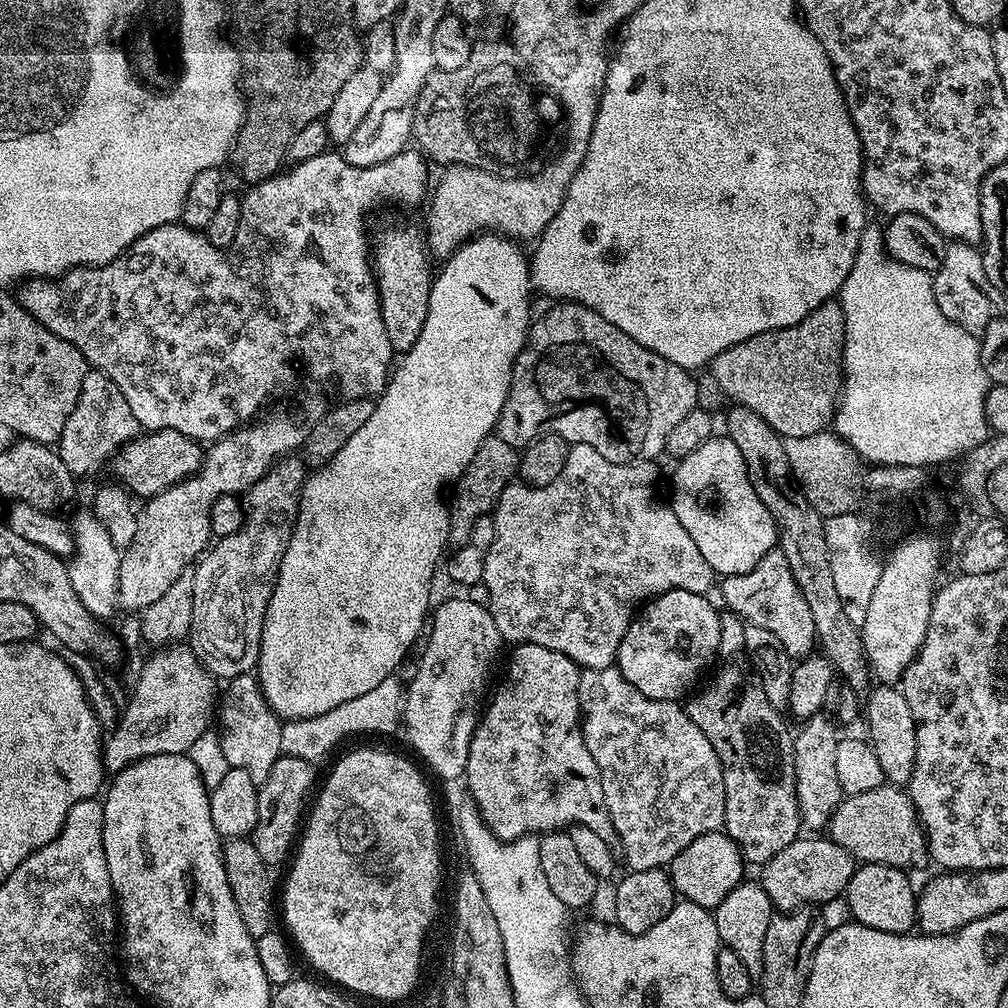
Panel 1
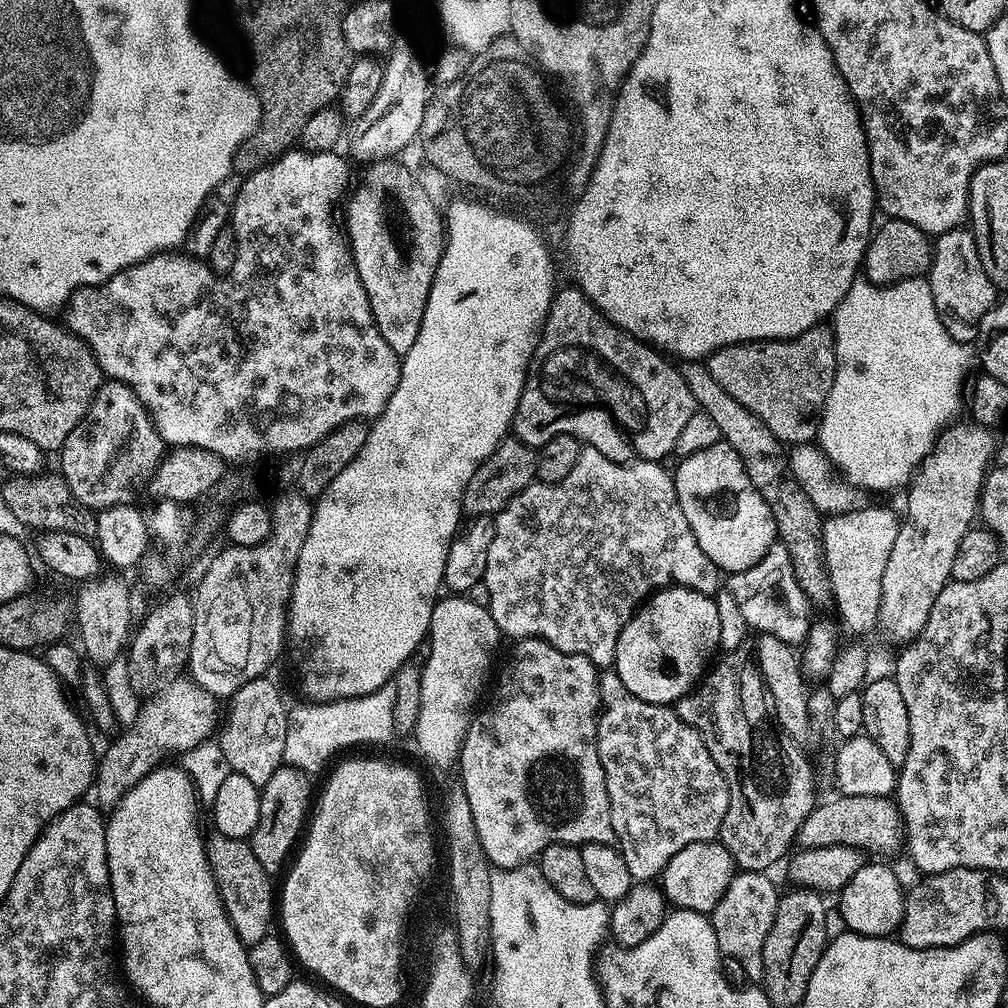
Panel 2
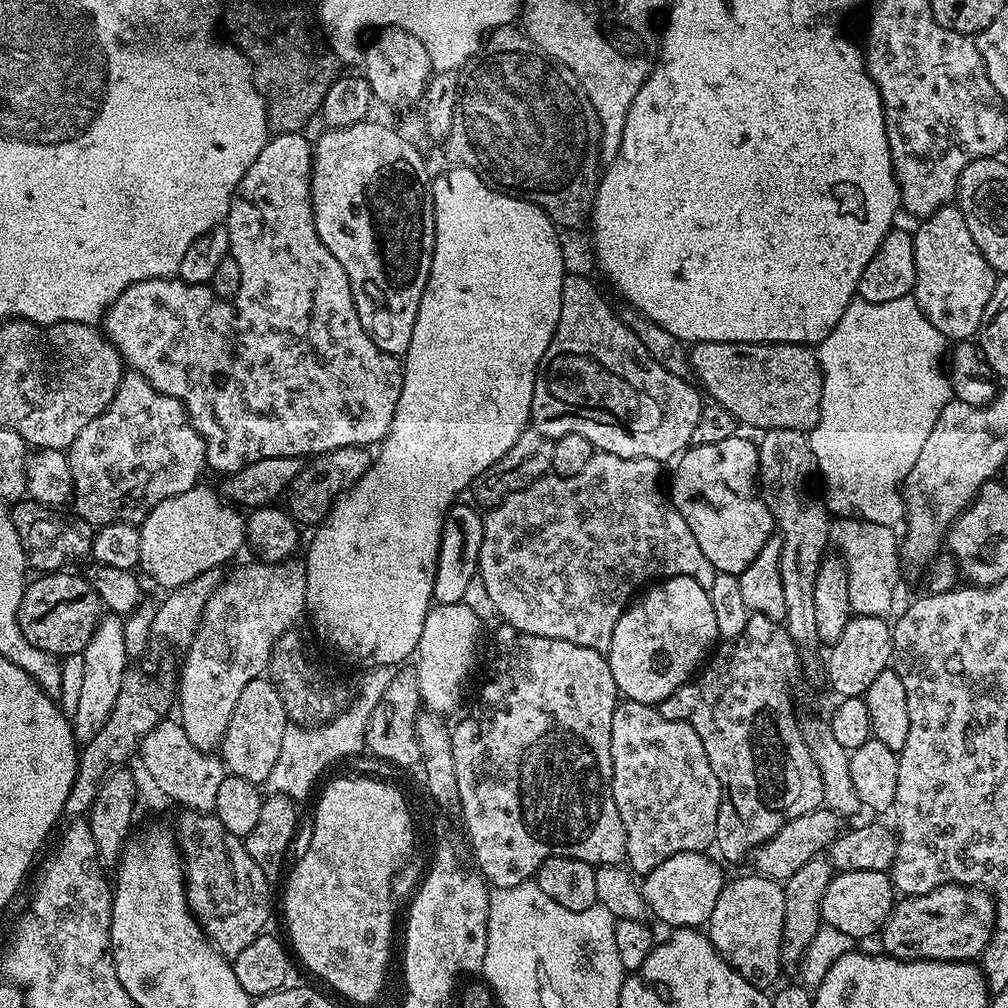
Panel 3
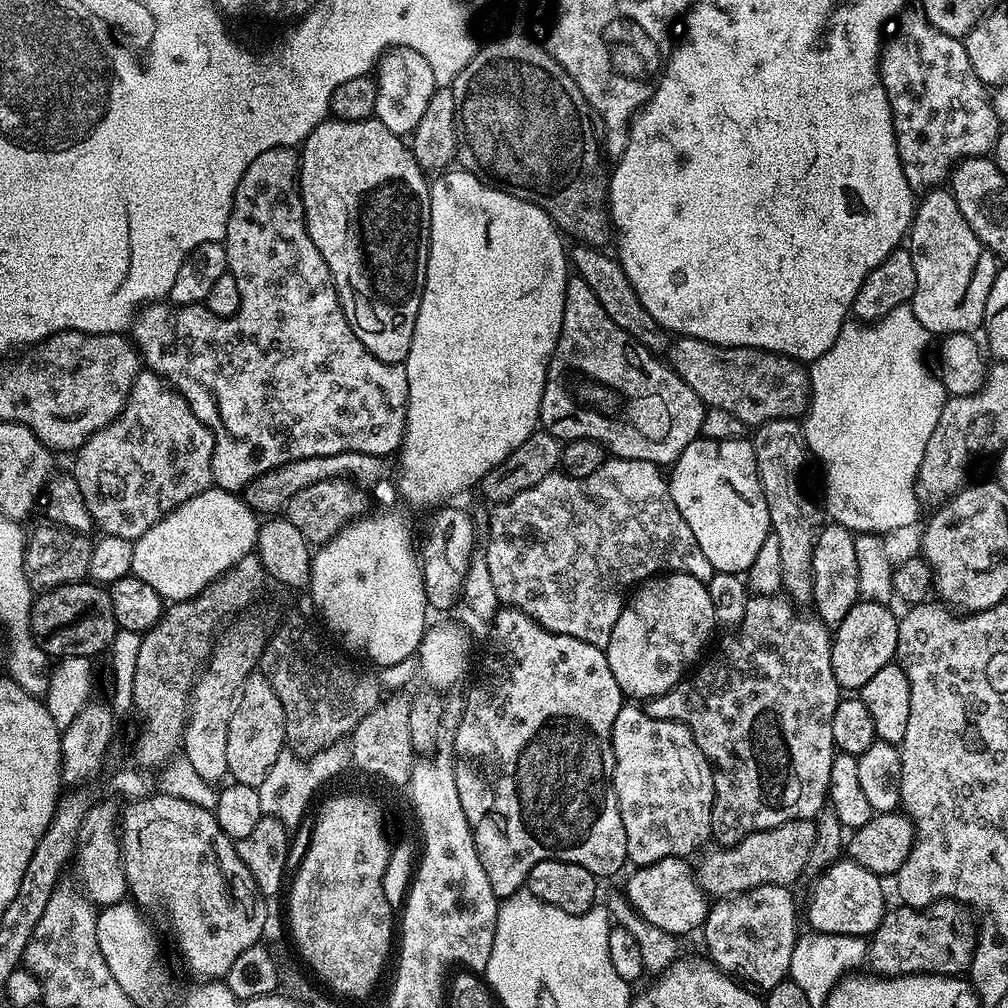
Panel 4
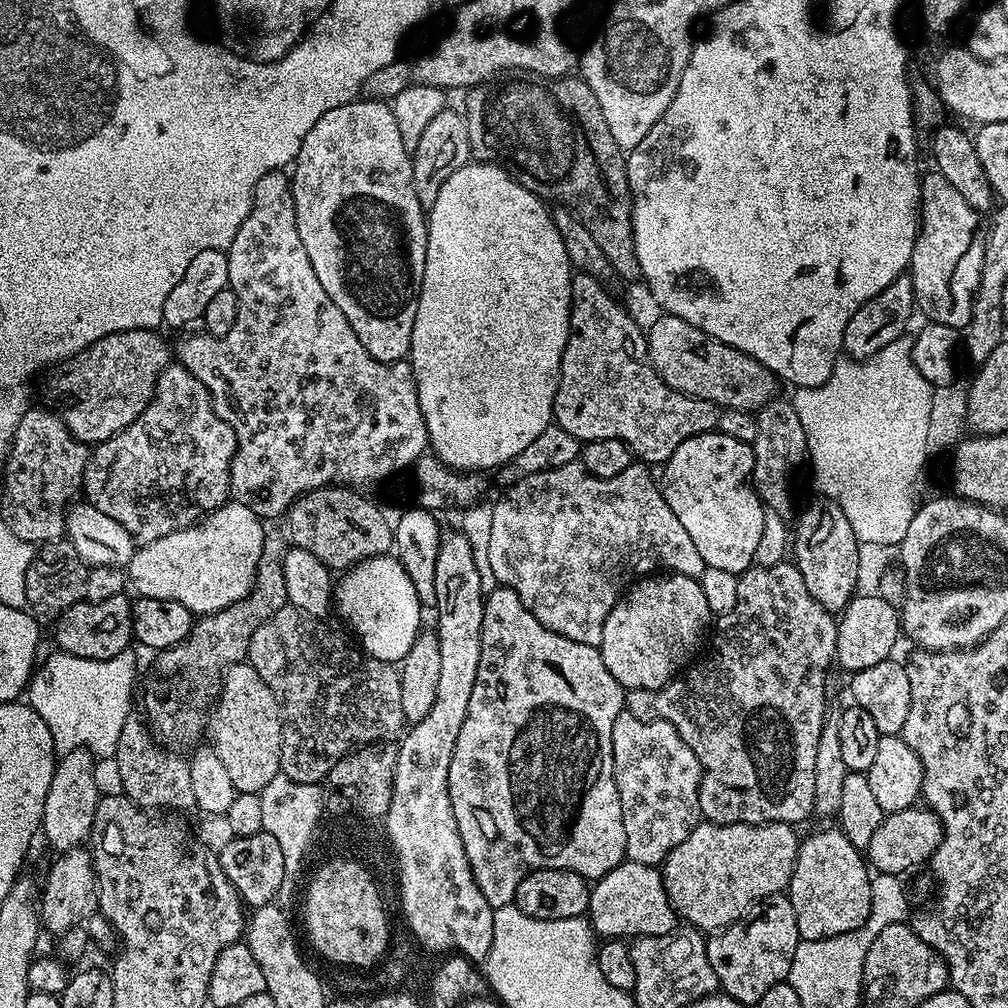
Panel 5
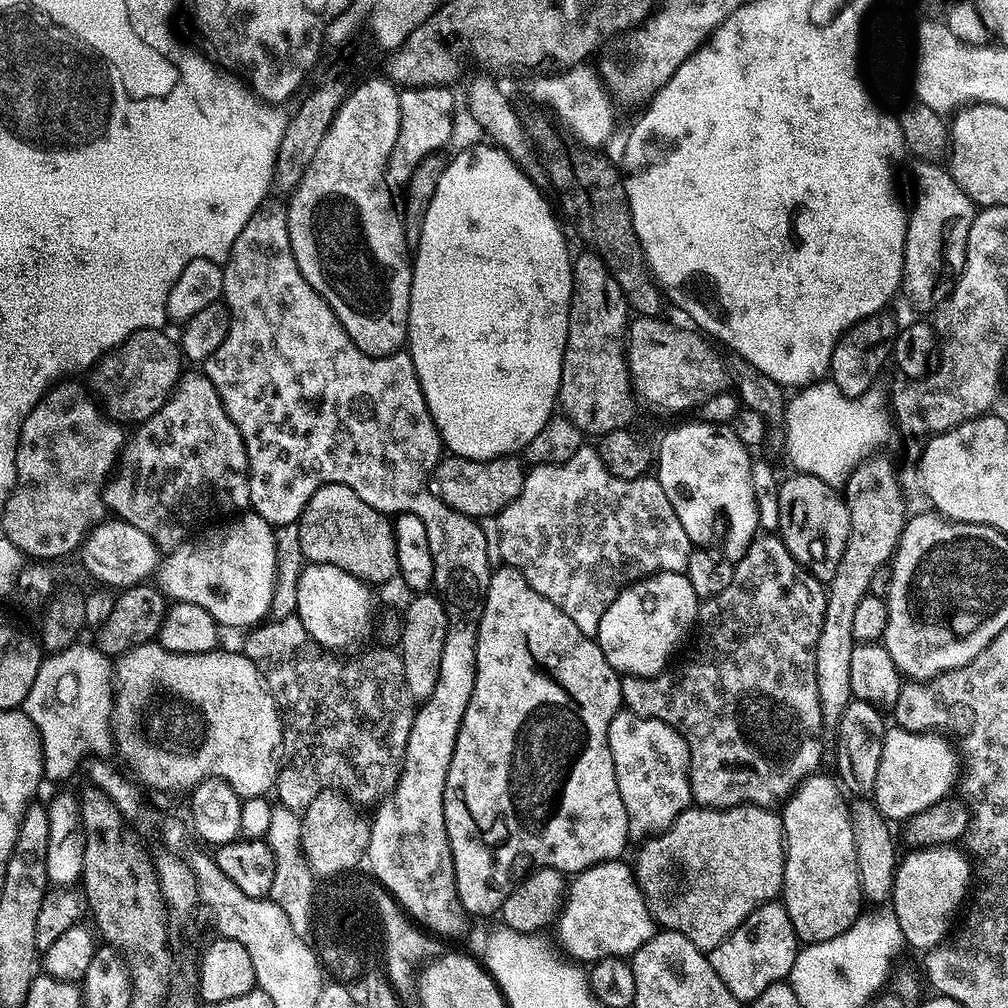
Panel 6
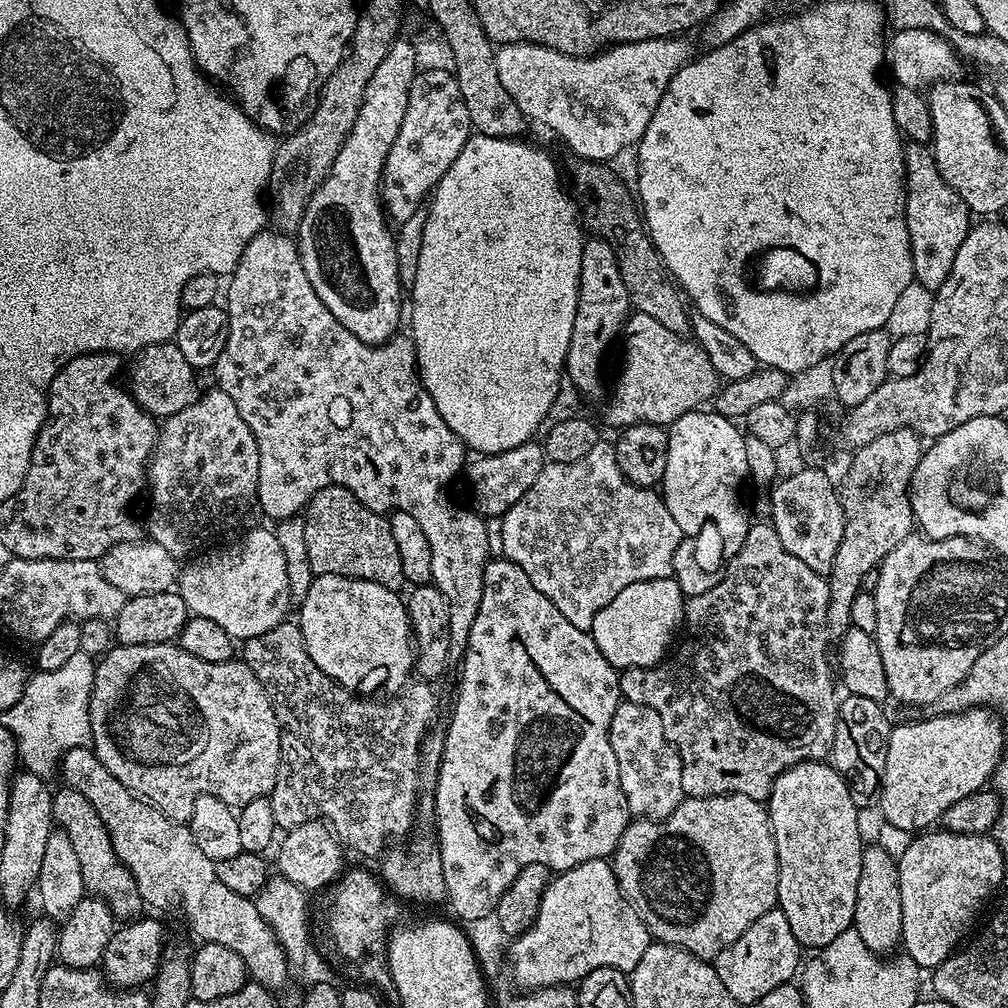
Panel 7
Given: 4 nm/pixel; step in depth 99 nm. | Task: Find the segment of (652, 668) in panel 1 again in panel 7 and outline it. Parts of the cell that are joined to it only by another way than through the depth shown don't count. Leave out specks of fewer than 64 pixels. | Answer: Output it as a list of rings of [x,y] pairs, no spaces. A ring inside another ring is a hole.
[[[674,578],[634,582],[630,586],[626,586],[626,590],[622,590],[622,594],[618,594],[618,598],[614,598],[614,602],[610,602],[610,606],[602,606],[602,610],[598,610],[598,614],[594,614],[594,622],[590,629],[591,638],[598,646],[598,650],[602,650],[606,662],[610,662],[612,667],[617,670],[653,668],[655,664],[660,663],[669,655],[670,649],[673,647],[672,635],[675,634],[676,627],[678,629],[681,627],[685,603],[685,594]]]

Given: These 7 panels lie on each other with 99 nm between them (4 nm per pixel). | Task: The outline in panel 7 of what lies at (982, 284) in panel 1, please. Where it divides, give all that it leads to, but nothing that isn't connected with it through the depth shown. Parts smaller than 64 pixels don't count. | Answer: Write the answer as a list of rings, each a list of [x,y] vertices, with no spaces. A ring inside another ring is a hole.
[[[908,142],[903,149],[906,177],[904,217],[912,251],[912,275],[922,287],[935,290],[944,285],[950,270],[956,267],[958,246],[962,246],[970,227],[970,213],[960,195],[949,186],[946,178],[942,178],[928,144]]]

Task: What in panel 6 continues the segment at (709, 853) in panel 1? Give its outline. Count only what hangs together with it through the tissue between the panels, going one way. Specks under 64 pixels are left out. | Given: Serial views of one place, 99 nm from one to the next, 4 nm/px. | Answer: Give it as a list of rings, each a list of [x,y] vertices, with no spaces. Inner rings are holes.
[[[619,859],[595,864],[584,872],[575,873],[573,880],[576,881],[567,885],[558,929],[561,942],[568,947],[569,957],[580,962],[595,962],[607,956],[628,958],[656,935],[658,925],[652,919],[633,865],[624,863],[623,859]]]

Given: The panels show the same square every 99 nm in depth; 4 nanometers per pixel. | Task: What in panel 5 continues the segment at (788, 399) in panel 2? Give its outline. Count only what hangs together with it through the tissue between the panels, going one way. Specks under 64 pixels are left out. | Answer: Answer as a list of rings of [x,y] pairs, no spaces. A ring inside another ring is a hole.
[[[660,314],[660,317],[646,328],[648,357],[656,367],[656,373],[674,390],[699,400],[709,400],[720,408],[737,408],[755,413],[764,404],[776,399],[778,377],[762,362],[750,354],[738,350],[710,334],[690,326],[677,316]]]

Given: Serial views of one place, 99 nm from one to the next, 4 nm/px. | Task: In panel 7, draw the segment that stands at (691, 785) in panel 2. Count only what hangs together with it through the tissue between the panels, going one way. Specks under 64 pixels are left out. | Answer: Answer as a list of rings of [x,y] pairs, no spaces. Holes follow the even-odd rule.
[[[624,700],[614,710],[614,718],[610,722],[610,746],[614,746],[614,758],[618,758],[618,778],[622,782],[622,794],[626,794],[626,806],[629,813],[642,820],[665,820],[667,816],[674,814],[674,810],[686,799],[682,790],[682,762],[680,761],[680,753],[666,738],[666,730],[662,730],[662,718],[658,718],[658,714],[654,714],[654,710],[650,710],[646,706],[638,706],[634,702]]]

